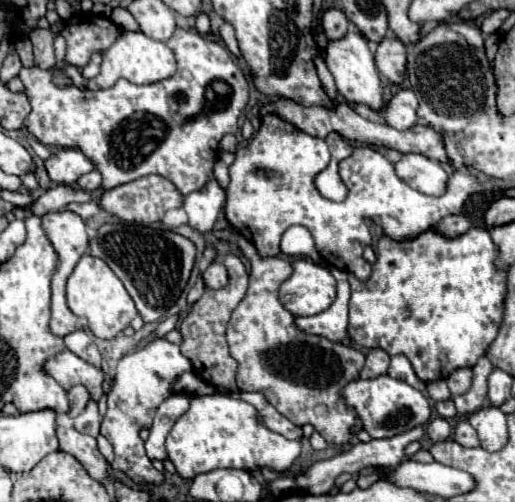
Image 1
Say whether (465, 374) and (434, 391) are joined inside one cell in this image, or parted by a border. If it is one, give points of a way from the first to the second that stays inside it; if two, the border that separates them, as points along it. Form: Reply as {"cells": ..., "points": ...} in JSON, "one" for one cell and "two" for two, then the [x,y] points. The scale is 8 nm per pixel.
{"cells":"two","points":[[446,380],[452,397]]}

